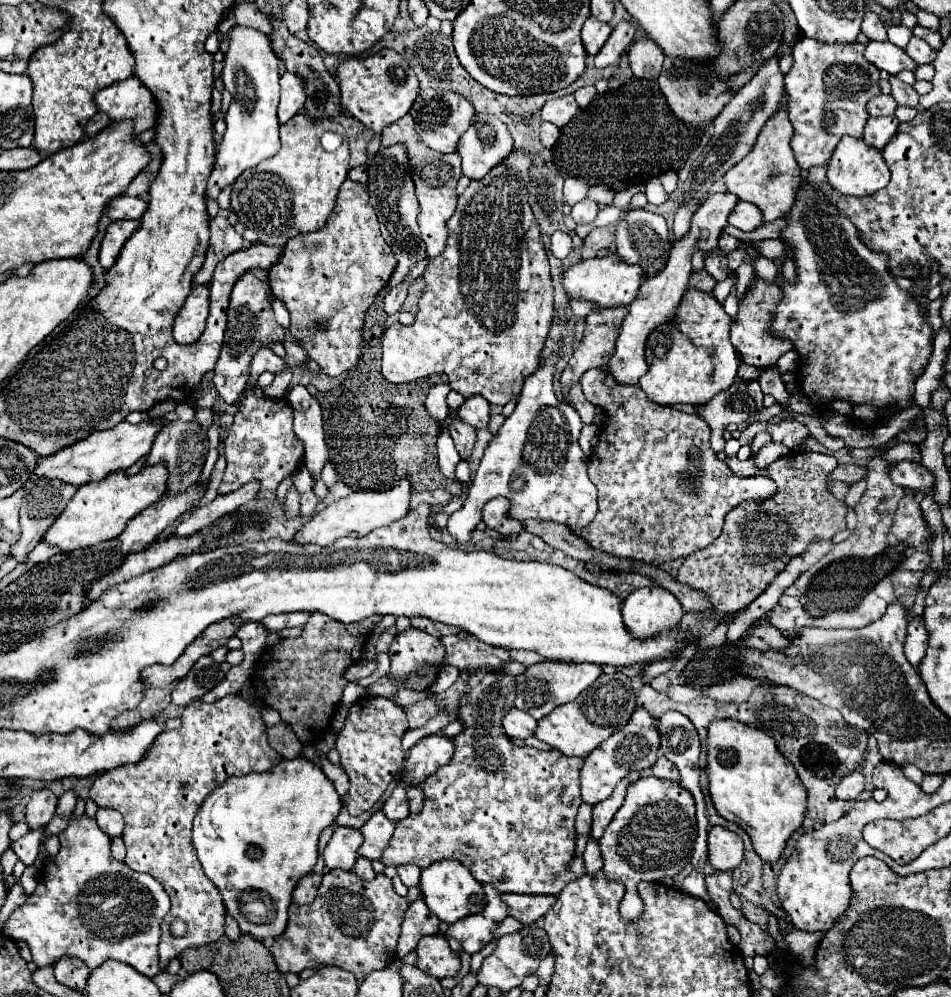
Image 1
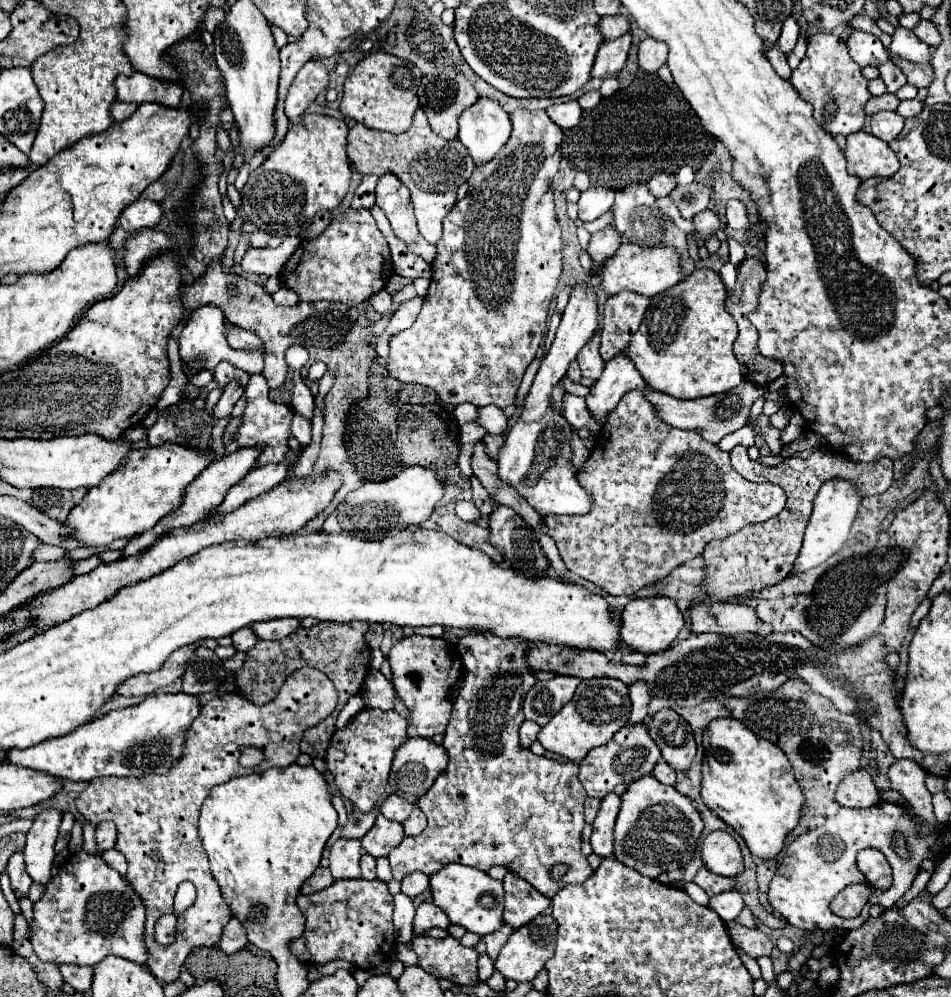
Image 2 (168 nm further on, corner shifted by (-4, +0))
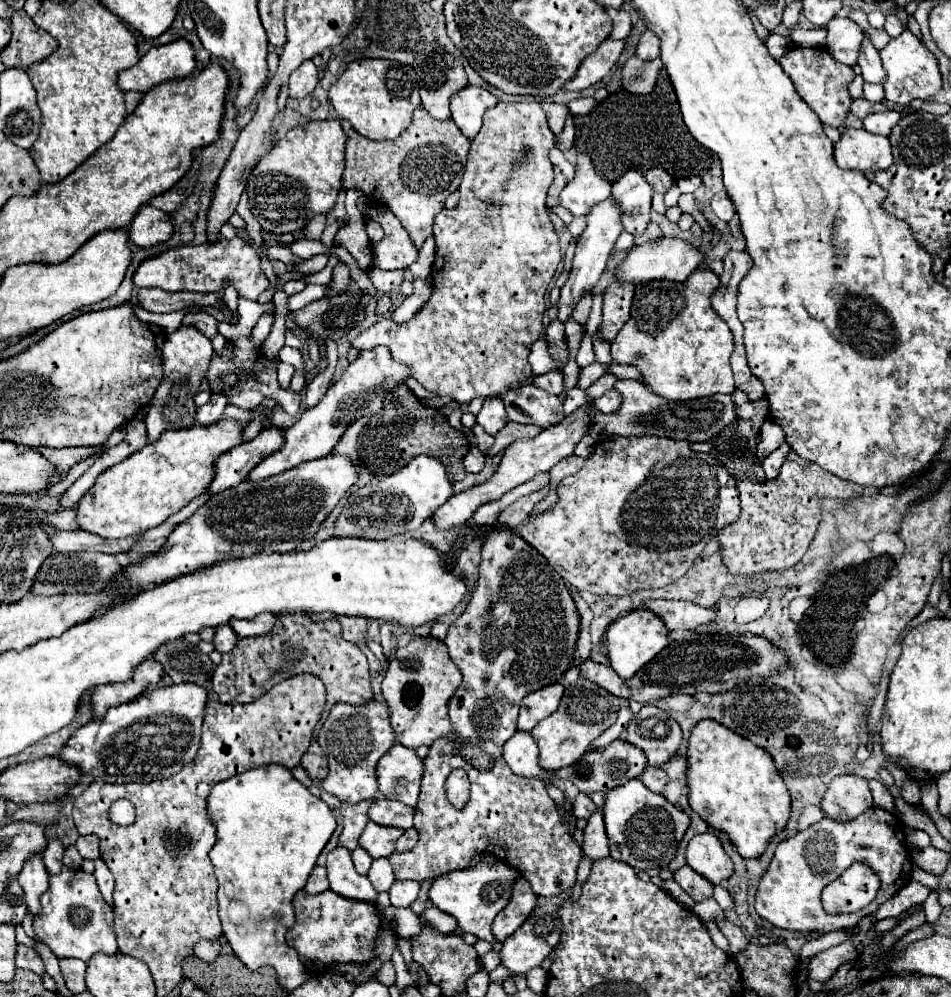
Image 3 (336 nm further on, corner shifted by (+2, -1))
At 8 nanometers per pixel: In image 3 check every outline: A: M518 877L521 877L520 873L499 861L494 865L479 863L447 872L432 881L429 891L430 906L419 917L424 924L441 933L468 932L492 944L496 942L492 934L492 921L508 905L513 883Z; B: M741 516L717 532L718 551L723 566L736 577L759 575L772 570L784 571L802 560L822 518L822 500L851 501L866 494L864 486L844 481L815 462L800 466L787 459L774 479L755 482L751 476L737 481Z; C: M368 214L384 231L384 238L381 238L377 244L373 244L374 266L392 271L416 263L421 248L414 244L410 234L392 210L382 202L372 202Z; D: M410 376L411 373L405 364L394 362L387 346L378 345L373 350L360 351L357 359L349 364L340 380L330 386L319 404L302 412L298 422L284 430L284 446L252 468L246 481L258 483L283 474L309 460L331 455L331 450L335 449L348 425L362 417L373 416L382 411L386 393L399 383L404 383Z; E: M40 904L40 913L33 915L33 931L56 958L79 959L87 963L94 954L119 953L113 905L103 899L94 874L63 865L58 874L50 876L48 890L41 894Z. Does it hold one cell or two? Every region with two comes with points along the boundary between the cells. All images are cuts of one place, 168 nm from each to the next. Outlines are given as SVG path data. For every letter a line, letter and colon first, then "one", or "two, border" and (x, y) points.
A: two, border (430, 904), (432, 903), (443, 912), (448, 913), (455, 920), (458, 931)
B: one
C: one
D: one
E: one

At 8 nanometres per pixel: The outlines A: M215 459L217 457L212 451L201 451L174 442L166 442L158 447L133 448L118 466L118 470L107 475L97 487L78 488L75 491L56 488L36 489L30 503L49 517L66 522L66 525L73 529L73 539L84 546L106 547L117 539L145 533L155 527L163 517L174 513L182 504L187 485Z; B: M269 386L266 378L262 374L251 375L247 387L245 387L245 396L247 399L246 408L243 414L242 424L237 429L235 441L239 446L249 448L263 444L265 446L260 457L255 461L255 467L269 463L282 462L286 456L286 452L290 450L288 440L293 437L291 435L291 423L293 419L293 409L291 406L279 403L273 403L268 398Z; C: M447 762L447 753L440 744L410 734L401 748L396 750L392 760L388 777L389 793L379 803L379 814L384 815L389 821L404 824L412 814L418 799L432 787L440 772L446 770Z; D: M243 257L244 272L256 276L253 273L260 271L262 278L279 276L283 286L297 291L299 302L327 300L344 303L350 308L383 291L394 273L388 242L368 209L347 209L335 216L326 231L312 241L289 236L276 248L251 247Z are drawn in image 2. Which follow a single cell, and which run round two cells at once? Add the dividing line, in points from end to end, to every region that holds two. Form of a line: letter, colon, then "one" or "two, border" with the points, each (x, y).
A: two, border (89, 488), (69, 511), (64, 519), (65, 521)
B: one
C: two, border (389, 793), (398, 794), (415, 805)
D: two, border (301, 241), (283, 265), (279, 276)

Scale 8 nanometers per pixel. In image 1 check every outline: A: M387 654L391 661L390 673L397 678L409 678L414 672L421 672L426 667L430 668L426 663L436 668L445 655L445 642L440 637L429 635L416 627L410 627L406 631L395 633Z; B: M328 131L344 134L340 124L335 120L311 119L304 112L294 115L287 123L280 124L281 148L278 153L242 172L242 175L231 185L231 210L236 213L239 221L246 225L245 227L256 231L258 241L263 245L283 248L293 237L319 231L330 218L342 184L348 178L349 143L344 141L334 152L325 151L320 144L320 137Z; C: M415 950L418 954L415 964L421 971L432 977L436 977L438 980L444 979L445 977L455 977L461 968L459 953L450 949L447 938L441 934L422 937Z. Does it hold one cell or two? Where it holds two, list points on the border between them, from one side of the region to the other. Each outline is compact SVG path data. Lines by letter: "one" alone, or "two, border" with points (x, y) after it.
A: one
B: one
C: one

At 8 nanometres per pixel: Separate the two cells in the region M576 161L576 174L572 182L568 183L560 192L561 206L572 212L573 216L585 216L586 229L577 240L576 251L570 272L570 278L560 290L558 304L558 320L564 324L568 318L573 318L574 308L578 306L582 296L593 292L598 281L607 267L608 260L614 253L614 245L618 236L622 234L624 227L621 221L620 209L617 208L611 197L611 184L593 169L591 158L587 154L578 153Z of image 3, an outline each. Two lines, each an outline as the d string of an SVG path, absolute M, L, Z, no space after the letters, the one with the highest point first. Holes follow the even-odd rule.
M583 153L577 156L575 177L559 195L559 204L575 217L588 215L593 206L611 197L611 184L594 171L591 158Z
M612 197L593 206L588 215L585 216L587 220L586 229L577 240L576 251L570 272L570 278L565 282L560 290L560 298L558 304L558 320L564 324L568 318L573 318L574 308L578 306L582 296L593 292L598 285L598 281L607 267L608 260L614 253L614 245L618 240L618 236L622 234L624 227L621 221L620 209L617 208L613 202Z

